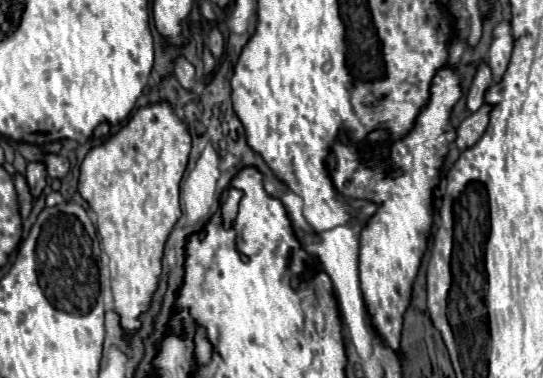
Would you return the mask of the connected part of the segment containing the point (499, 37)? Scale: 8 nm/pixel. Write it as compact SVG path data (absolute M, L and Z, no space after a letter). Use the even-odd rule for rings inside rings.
M501 21L493 31L493 43L489 49L489 67L493 73L493 83L501 81L505 75L505 69L509 65L513 51L513 37L511 37L511 25L507 21Z

